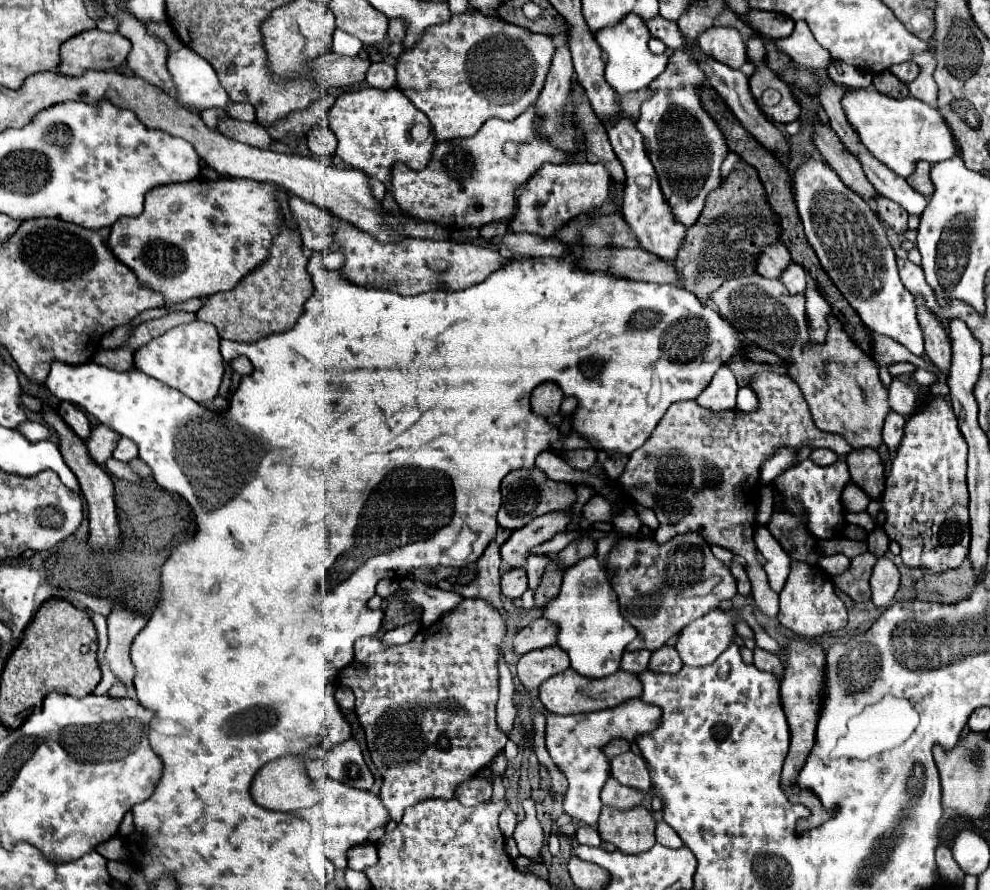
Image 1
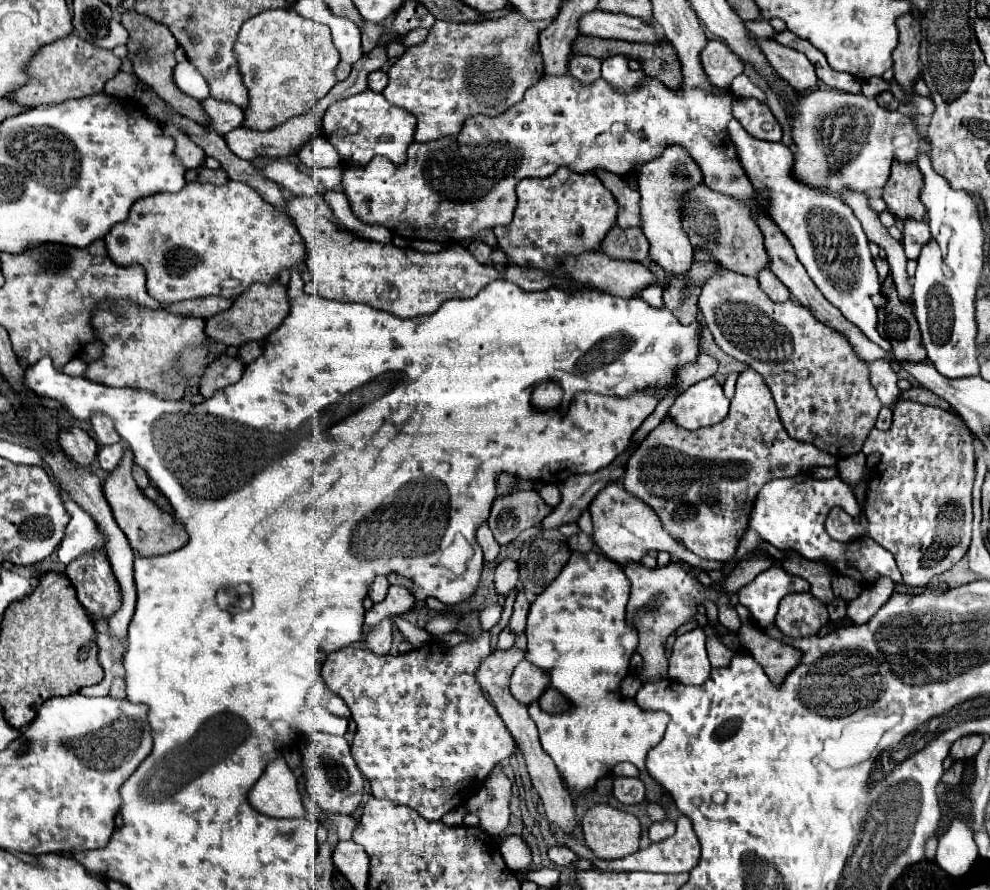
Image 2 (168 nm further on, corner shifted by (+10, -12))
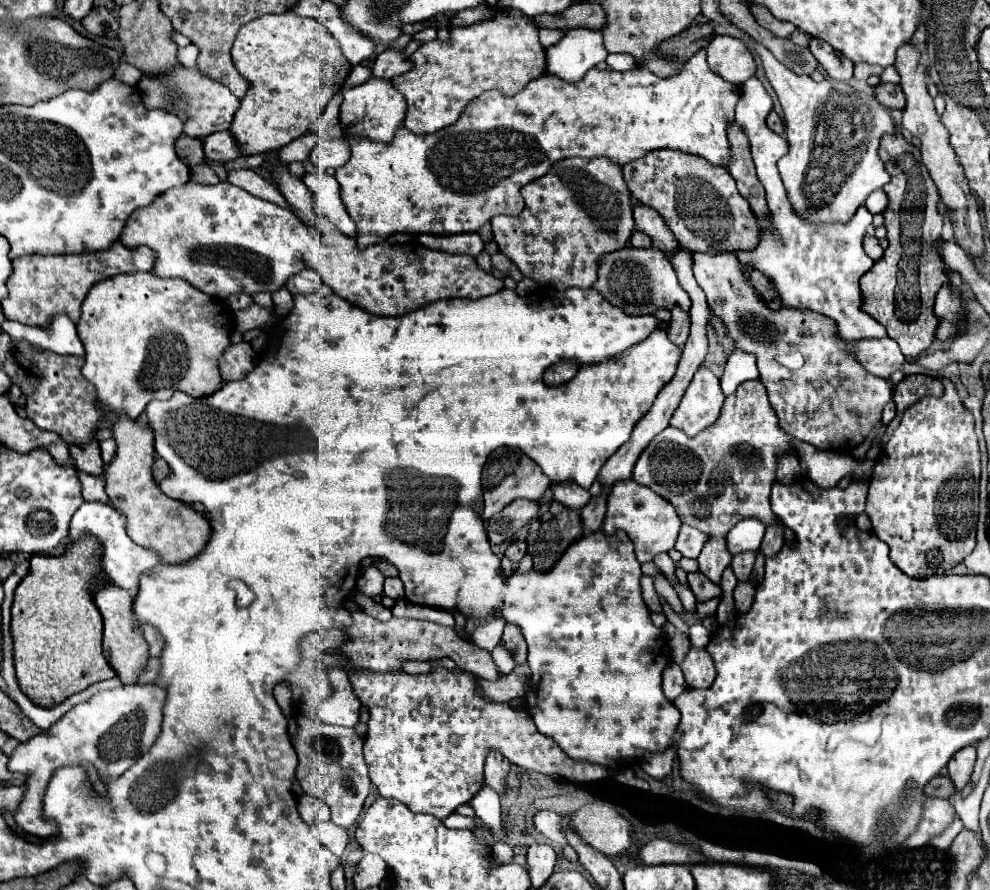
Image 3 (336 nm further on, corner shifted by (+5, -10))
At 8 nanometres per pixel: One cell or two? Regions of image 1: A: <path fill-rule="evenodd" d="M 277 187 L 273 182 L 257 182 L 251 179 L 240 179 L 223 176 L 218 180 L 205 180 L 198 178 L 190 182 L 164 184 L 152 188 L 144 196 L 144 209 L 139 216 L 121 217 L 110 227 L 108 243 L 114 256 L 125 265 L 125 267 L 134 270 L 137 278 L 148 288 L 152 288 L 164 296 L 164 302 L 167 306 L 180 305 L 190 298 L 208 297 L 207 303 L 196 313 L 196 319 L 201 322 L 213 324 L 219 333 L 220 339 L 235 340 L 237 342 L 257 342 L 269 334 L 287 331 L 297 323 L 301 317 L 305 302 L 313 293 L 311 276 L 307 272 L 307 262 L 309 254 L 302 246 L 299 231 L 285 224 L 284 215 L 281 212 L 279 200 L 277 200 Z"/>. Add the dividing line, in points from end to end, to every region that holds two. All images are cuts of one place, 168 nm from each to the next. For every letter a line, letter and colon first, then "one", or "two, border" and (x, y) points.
A: two, border (285, 224), (272, 240), (268, 255), (259, 265), (230, 289), (218, 291), (208, 297)

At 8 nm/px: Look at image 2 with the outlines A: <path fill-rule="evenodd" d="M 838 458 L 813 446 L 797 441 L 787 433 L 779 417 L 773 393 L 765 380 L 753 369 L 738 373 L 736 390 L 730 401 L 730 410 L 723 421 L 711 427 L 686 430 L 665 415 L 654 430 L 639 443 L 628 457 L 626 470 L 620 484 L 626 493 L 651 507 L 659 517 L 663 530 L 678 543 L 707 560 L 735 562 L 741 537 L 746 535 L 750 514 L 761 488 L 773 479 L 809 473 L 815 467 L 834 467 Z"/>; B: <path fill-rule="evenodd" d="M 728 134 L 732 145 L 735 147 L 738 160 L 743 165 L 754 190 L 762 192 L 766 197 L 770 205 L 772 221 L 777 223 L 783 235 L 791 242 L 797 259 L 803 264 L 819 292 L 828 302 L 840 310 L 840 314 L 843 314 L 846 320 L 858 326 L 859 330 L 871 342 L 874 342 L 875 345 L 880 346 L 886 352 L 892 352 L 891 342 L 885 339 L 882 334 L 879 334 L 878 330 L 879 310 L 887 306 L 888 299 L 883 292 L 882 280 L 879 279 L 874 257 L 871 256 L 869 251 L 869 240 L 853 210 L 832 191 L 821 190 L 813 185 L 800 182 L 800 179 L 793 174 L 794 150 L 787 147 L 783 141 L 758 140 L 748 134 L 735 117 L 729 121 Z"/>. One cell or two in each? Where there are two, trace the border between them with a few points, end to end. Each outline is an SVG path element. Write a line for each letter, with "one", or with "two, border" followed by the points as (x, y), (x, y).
A: one
B: one

